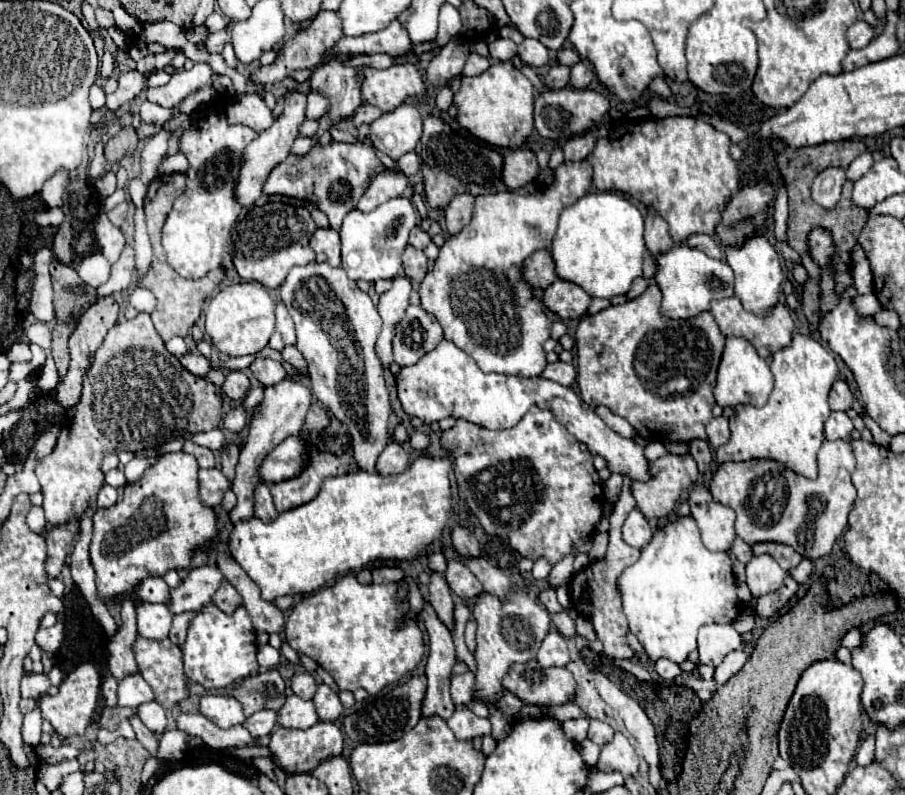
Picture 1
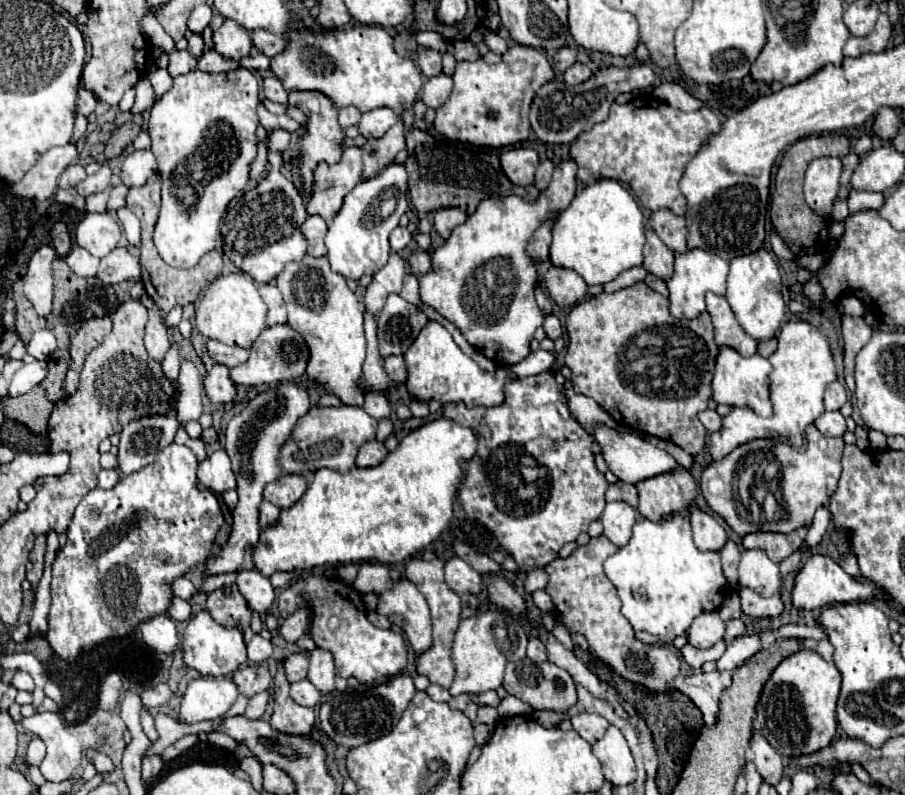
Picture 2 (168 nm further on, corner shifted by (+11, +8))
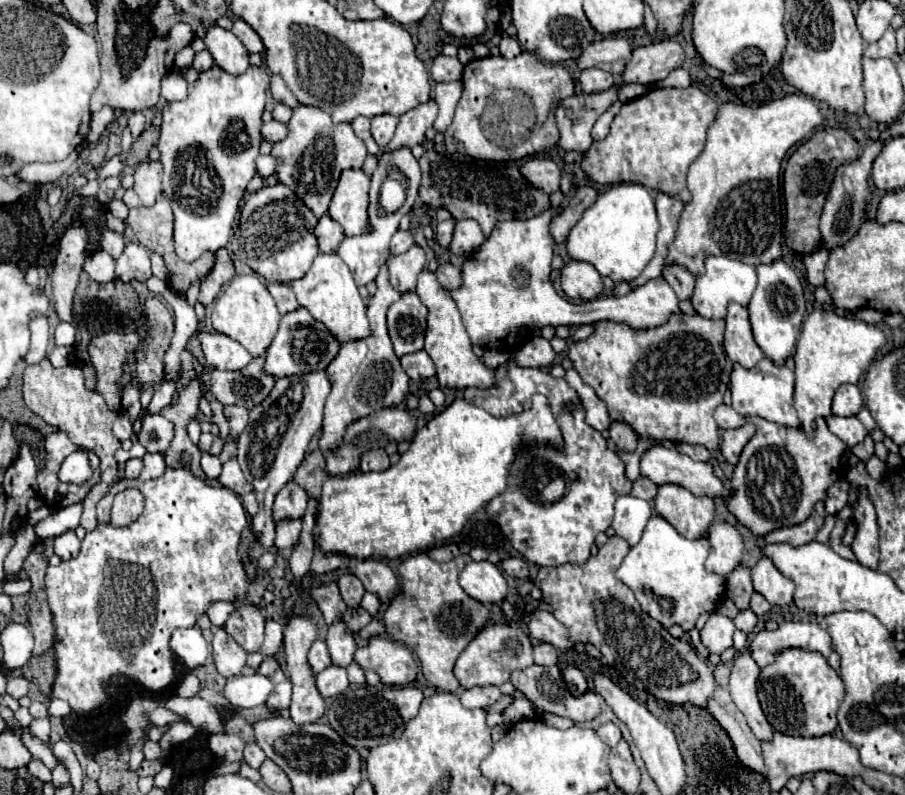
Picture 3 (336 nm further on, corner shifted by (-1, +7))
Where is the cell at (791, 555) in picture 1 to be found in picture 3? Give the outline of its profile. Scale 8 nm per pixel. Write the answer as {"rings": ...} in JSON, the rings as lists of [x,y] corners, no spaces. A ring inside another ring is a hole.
{"rings":[[[816,503],[812,515],[804,523],[800,523],[796,527],[784,527],[784,529],[770,531],[764,537],[764,543],[788,543],[792,547],[802,547],[802,545],[810,543],[816,537],[816,533],[820,531],[820,527],[824,523],[824,517],[826,517],[822,505],[824,503]]]}

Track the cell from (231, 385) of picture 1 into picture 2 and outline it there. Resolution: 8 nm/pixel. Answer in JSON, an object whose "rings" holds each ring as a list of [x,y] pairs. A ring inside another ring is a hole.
{"rings":[[[288,324],[270,326],[266,330],[276,330],[276,332],[262,332],[250,348],[250,358],[244,364],[230,370],[230,376],[236,384],[262,386],[262,384],[276,384],[276,382],[290,382],[290,380],[298,380],[300,376],[304,376],[306,364],[310,358],[310,350],[308,350],[308,344],[304,342],[304,338],[300,334],[296,334],[296,330],[292,330],[292,326],[288,326]]]}

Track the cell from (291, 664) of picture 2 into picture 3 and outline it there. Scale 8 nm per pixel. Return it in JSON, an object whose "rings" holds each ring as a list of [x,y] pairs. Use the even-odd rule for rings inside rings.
{"rings":[[[314,641],[310,651],[308,651],[308,663],[312,667],[312,673],[318,675],[320,671],[324,671],[330,665],[330,655],[328,655],[328,647],[324,641]]]}

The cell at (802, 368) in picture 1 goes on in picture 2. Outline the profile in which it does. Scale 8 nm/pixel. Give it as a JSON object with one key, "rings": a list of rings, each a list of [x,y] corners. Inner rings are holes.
{"rings":[[[786,322],[778,336],[778,350],[770,356],[770,364],[774,368],[770,374],[770,398],[774,404],[774,416],[762,418],[750,408],[732,408],[730,414],[724,416],[722,428],[710,436],[712,460],[720,460],[736,446],[756,438],[774,438],[790,444],[796,450],[806,448],[806,426],[810,426],[824,412],[824,390],[838,378],[828,338],[818,326],[810,322]]]}

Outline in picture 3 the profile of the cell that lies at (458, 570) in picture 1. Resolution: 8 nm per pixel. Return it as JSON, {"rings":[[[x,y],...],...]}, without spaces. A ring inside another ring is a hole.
{"rings":[[[490,561],[468,563],[460,573],[460,587],[480,603],[500,603],[508,591],[500,567]]]}

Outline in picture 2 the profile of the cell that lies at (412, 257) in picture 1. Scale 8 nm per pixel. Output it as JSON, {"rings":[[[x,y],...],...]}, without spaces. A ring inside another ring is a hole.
{"rings":[[[414,252],[410,256],[408,264],[412,266],[412,274],[418,276],[418,278],[424,276],[424,274],[428,274],[430,268],[432,268],[432,260],[430,260],[430,254],[428,252]]]}

